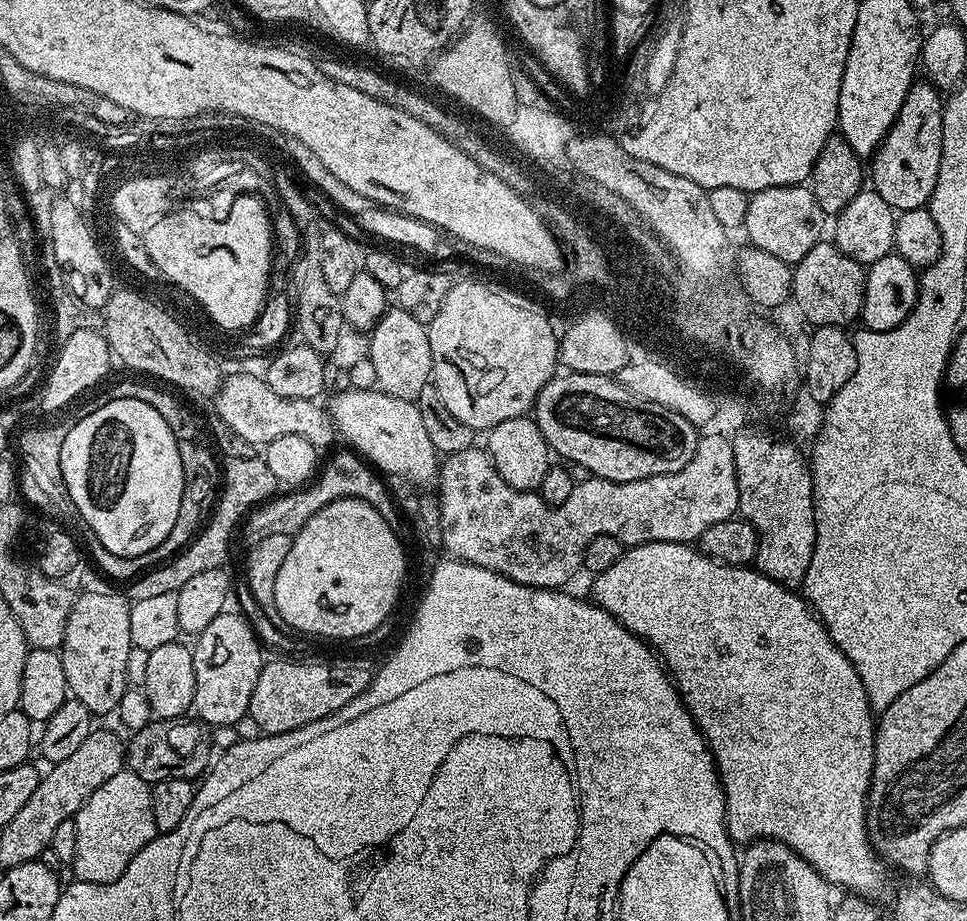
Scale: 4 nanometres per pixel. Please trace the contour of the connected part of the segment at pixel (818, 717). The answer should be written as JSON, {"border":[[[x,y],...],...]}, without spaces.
{"border":[[[652,540],[649,544],[633,544],[621,551],[618,559],[593,579],[596,581],[592,584],[592,592],[596,595],[593,596],[595,603],[606,609],[623,628],[639,636],[662,661],[716,762],[720,787],[724,792],[724,822],[733,841],[751,842],[763,838],[782,842],[797,852],[829,885],[836,887],[837,884],[840,888],[848,888],[844,890],[849,893],[872,898],[884,884],[886,868],[868,843],[866,831],[866,791],[870,779],[869,761],[874,753],[874,720],[864,697],[864,687],[852,664],[836,649],[836,644],[803,595],[754,569],[752,566],[733,566],[712,560],[688,542]]]}

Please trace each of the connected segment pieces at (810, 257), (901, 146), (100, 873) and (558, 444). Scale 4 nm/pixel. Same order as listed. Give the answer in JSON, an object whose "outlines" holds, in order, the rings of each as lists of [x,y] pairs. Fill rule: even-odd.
{"outlines":[[[[818,242],[800,260],[791,265],[790,300],[791,303],[796,303],[797,310],[809,320],[809,325],[839,325],[848,303],[854,298],[857,299],[861,282],[861,265],[842,254],[834,244]]],[[[931,83],[916,84],[908,93],[903,93],[892,117],[892,124],[884,134],[884,139],[876,146],[870,157],[866,176],[872,179],[871,191],[882,198],[892,210],[919,208],[924,201],[924,171],[934,156],[937,143],[938,119],[941,117],[942,100],[936,97],[937,89]]],[[[122,770],[95,788],[84,805],[76,811],[74,825],[76,837],[72,840],[72,872],[77,881],[85,884],[109,884],[123,874],[126,866],[157,836],[152,813],[152,789],[149,781],[138,778],[138,774]]],[[[568,372],[564,377],[560,377],[560,374],[553,375],[536,394],[534,419],[555,455],[557,452],[562,459],[569,460],[564,461],[569,465],[577,464],[578,467],[585,468],[588,471],[585,473],[598,480],[621,484],[661,476],[678,471],[686,459],[684,447],[688,444],[689,429],[684,421],[670,410],[654,402],[646,402],[646,398],[638,398],[638,394],[630,394],[630,390],[621,388],[612,376],[595,376],[585,372]]]]}

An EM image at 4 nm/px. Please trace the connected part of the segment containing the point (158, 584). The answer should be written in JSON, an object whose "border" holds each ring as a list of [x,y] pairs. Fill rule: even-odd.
{"border":[[[236,456],[233,460],[223,461],[222,464],[222,479],[218,484],[218,501],[215,503],[211,518],[205,519],[202,527],[197,531],[196,535],[175,553],[171,558],[149,567],[143,574],[137,575],[127,586],[128,592],[126,596],[129,601],[135,602],[146,598],[155,598],[158,595],[173,595],[180,591],[182,586],[186,586],[186,582],[190,582],[190,578],[194,578],[194,574],[202,574],[202,570],[214,570],[215,568],[224,568],[226,562],[224,559],[228,556],[228,543],[232,540],[232,535],[235,534],[236,528],[241,527],[242,521],[252,511],[254,506],[260,506],[265,503],[264,494],[267,493],[271,497],[276,494],[272,489],[275,482],[272,481],[274,474],[270,474],[270,466],[266,466],[263,458],[256,460],[252,456]]]}

